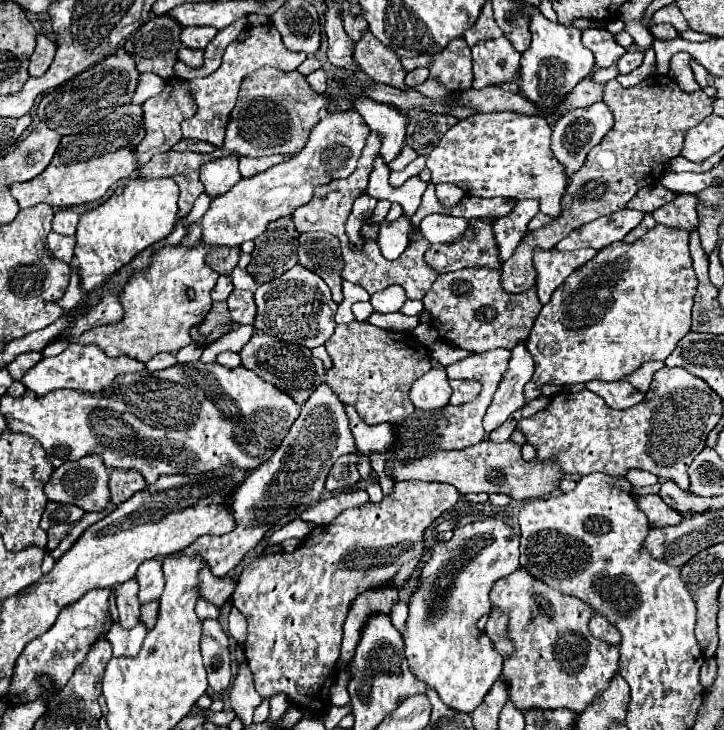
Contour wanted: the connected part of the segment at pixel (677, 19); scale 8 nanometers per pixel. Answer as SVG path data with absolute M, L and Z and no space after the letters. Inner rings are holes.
M665 6L665 8L659 8L659 10L651 16L651 20L649 20L649 24L651 24L651 26L653 26L653 24L663 24L663 22L673 24L679 32L689 30L687 20L683 18L683 14L679 12L679 8L677 8L677 6Z

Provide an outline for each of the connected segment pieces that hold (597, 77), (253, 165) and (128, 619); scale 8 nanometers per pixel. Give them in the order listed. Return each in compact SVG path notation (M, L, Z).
M609 66L609 68L603 68L603 70L593 70L593 74L591 74L589 78L591 78L593 82L605 84L605 82L613 80L617 74L619 74L619 72L617 72L617 66Z
M277 154L277 156L263 156L263 158L257 158L257 160L251 160L251 158L243 158L241 156L241 162L239 162L239 172L241 176L255 176L279 162L287 162L291 160L293 154Z
M131 578L115 588L117 596L117 610L119 610L119 624L123 628L133 628L139 622L139 600L137 600L137 580Z

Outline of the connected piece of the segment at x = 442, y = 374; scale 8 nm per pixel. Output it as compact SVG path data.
M431 368L411 386L411 402L421 410L439 410L449 404L451 386L445 368Z

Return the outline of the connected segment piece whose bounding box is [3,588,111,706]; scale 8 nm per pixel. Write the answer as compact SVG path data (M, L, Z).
M109 588L89 590L89 594L85 594L85 598L79 598L77 602L73 602L73 606L65 606L65 610L61 610L53 628L49 628L45 634L41 634L41 638L35 638L33 642L29 642L29 646L25 646L25 650L17 658L17 666L13 668L9 692L3 696L5 704L13 706L13 704L25 704L25 702L37 700L37 696L41 694L41 690L37 686L39 684L37 676L41 672L53 676L53 680L59 688L63 688L67 684L67 680L75 672L77 664L83 662L83 658L85 658L87 650L91 648L91 644L95 642L95 638L111 626L109 604L107 604L109 592L111 592Z

